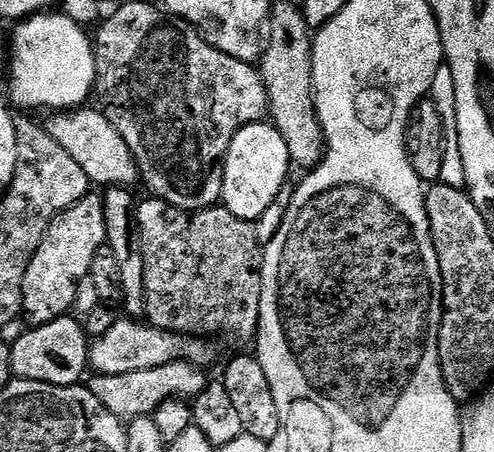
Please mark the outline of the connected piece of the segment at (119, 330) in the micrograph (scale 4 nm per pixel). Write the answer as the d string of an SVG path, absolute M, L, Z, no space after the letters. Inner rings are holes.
M132 317L117 318L114 329L106 337L95 340L90 347L90 367L97 375L138 373L138 369L158 369L167 363L185 362L205 365L212 359L203 338L182 335L175 331L163 331ZM141 322L141 323L140 323Z

